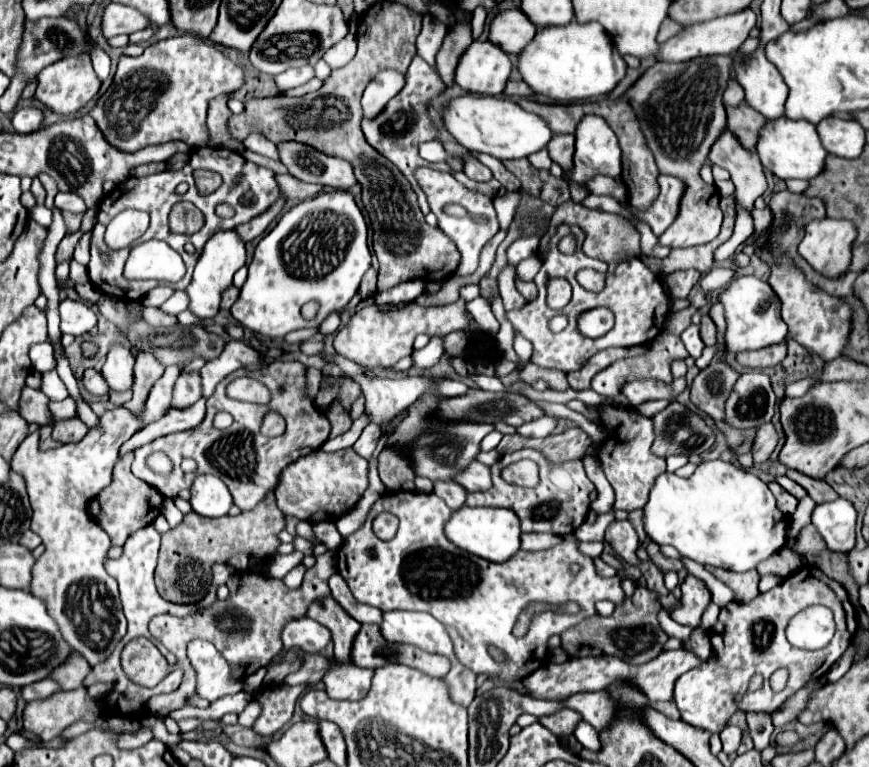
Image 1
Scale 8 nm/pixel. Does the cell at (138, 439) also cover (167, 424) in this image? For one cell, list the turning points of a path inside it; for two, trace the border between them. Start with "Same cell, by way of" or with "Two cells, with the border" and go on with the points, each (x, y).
Same cell, by way of (152, 431)

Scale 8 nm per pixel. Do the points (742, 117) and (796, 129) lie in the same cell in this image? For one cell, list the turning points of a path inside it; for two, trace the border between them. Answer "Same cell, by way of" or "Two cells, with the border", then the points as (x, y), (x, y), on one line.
Two cells, with the border (756, 153), (757, 142), (760, 140), (760, 133), (766, 121)

